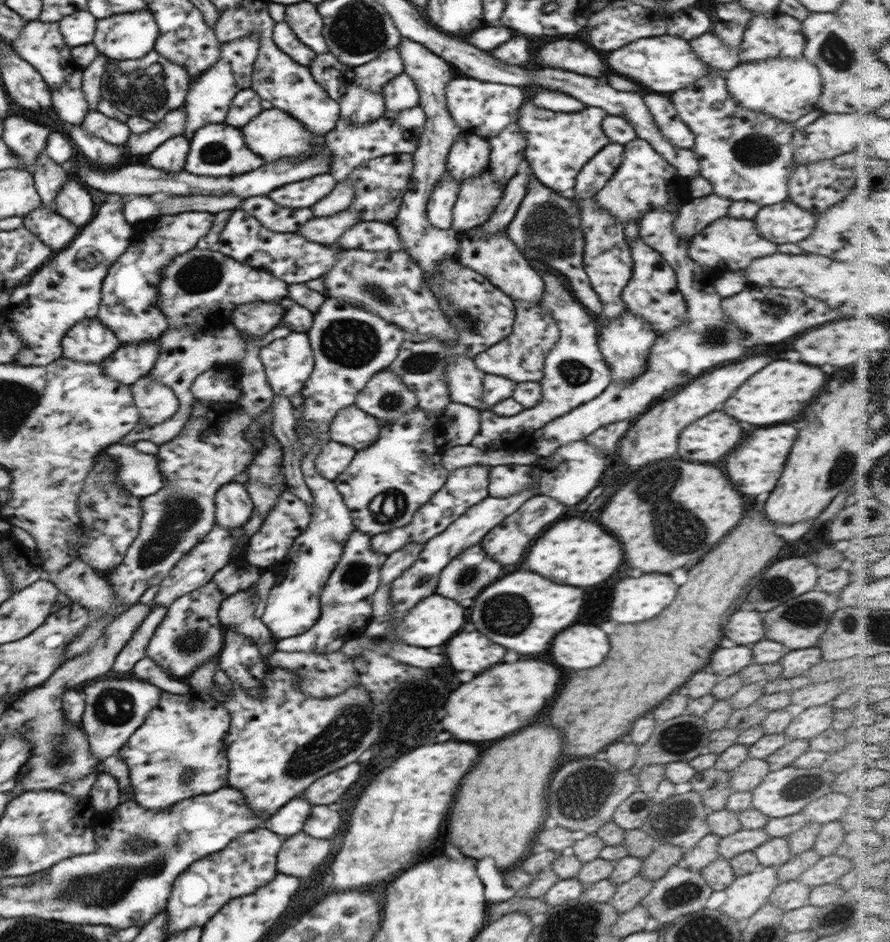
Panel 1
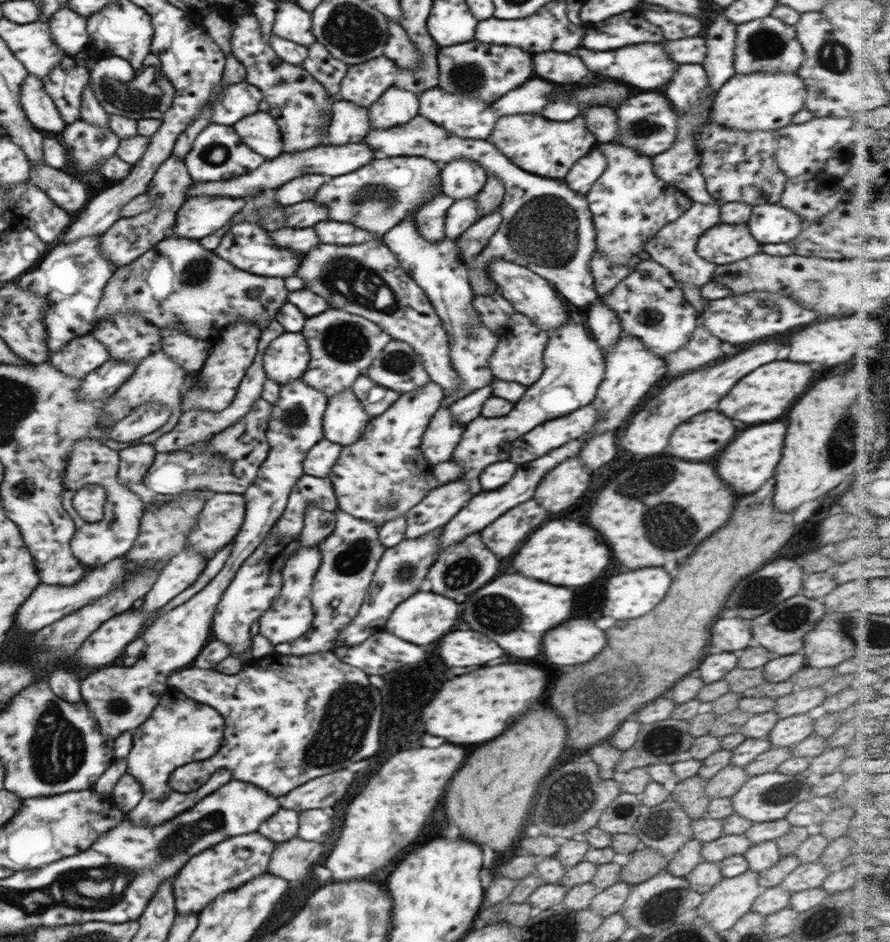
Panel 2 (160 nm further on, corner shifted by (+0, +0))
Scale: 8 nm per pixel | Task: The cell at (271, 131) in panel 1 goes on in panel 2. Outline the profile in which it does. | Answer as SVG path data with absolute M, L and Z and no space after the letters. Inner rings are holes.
M266 111L241 118L232 125L238 136L254 152L270 161L283 153L283 140L276 120Z

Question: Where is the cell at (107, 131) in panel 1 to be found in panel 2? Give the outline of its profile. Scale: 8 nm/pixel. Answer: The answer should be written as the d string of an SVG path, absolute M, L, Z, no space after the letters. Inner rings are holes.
M81 119L67 125L60 138L77 172L98 170L99 162L115 154L121 140L108 126L88 124Z

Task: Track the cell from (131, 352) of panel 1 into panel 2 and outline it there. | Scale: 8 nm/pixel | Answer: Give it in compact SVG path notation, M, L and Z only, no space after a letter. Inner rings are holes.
M109 359L101 368L87 374L79 384L79 398L102 400L112 396L135 371L138 362L118 362Z

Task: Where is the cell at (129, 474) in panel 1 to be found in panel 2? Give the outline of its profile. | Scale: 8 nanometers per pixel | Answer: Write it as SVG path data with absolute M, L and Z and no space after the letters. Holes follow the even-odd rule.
M262 397L254 401L252 408L239 418L232 426L215 434L209 441L210 444L202 450L199 448L187 448L184 451L154 453L151 457L149 469L146 471L143 481L157 494L176 495L185 490L212 490L212 492L231 492L232 494L244 494L246 489L255 481L260 465L266 461L269 451L266 431L270 420L272 405Z

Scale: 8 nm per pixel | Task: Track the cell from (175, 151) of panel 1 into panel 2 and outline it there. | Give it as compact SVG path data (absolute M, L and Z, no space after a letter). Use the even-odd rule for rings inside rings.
M171 154L156 169L152 180L146 190L146 195L154 201L154 206L148 208L146 212L138 214L137 217L122 217L112 225L100 237L100 255L106 257L116 266L121 267L130 264L151 250L158 242L165 240L169 236L170 229L174 226L174 219L178 210L187 200L188 191L192 187L192 178L188 174L185 162L177 156Z

